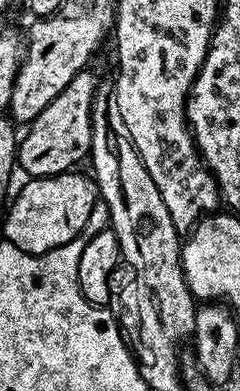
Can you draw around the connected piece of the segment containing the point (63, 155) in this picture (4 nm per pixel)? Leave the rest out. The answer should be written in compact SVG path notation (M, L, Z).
M92 69L80 71L38 113L38 117L27 124L25 133L18 143L18 167L25 171L25 176L34 179L46 179L49 177L60 177L71 169L75 163L80 163L89 158L92 149L92 102L96 96L96 84L98 76L92 72Z

